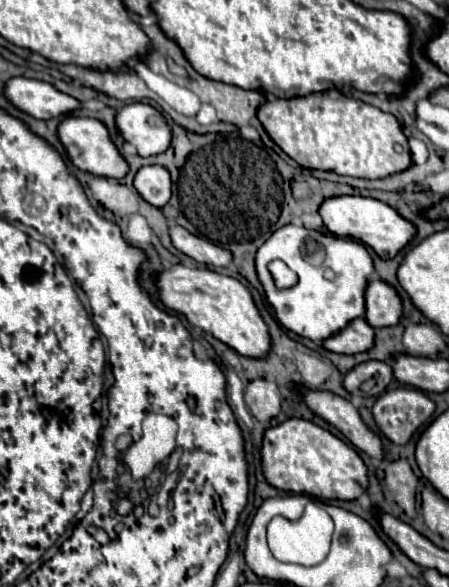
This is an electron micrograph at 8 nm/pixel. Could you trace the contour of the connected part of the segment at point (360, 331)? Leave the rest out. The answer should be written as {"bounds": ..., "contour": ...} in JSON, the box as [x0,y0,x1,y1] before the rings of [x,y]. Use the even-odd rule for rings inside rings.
{"bounds":[321,318,375,354],"contour":[[[355,318],[343,330],[323,340],[321,346],[337,354],[357,354],[373,348],[373,338],[375,338],[375,332],[365,322],[365,318]]]}

